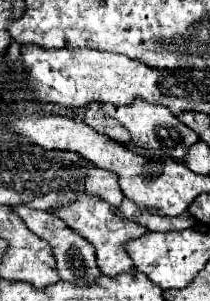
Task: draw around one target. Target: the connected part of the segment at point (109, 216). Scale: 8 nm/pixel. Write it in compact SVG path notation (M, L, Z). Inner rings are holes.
M80 194L78 200L72 206L58 208L58 210L54 210L54 214L58 218L62 218L68 228L76 230L80 236L84 236L88 242L94 244L96 260L98 260L98 266L100 266L102 274L106 274L110 278L116 278L120 274L126 274L128 270L134 270L134 264L132 264L132 260L130 260L128 252L126 252L126 244L130 240L142 236L144 232L148 232L148 228L144 228L144 226L120 216L120 210L110 206L102 198L88 196L88 194Z

